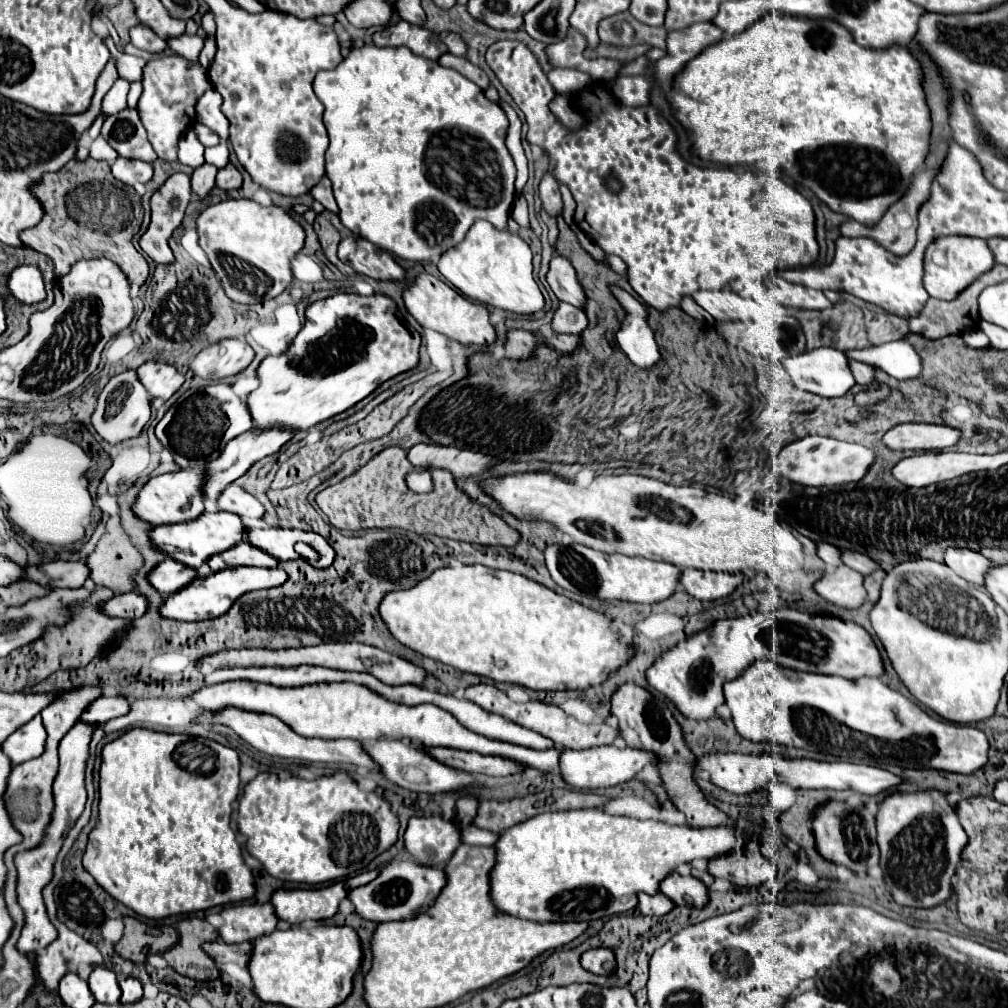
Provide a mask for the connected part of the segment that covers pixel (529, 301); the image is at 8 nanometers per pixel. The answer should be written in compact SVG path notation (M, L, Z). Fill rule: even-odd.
M476 221L466 233L466 239L440 257L438 271L460 295L476 303L516 315L532 315L544 307L542 291L532 277L532 253L528 243L510 231L494 229L488 221Z

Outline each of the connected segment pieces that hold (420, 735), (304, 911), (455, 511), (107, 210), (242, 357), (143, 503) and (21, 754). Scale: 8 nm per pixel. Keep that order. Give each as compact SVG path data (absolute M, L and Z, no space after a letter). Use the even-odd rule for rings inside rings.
M228 681L210 687L202 687L192 697L202 709L218 711L222 707L240 707L244 711L268 713L276 715L284 721L292 731L304 737L320 737L320 739L380 739L380 737L394 737L394 739L410 739L418 741L424 747L450 747L460 751L476 751L480 755L502 755L514 761L520 761L532 769L548 771L558 765L560 751L564 749L548 749L548 751L532 751L528 747L516 747L512 743L500 743L496 739L488 739L484 735L476 735L462 727L448 711L436 705L400 705L386 701L384 697L376 695L368 687L356 683L320 683L320 685L304 685L304 687L276 687L266 683L252 683L252 681Z
M338 881L324 889L294 889L294 891L276 891L272 905L276 915L290 923L298 925L306 919L330 919L342 899L348 897L348 883Z
M388 447L380 451L368 465L358 469L356 475L320 491L316 503L328 515L330 523L342 531L358 531L370 527L400 527L406 531L414 531L418 535L444 533L438 537L506 547L516 545L516 541L520 539L520 535L512 527L508 527L498 515L492 515L484 505L478 505L464 491L460 491L450 471L432 469L434 491L426 495L418 495L408 489L406 473L410 471L414 471L414 467L408 461L406 451L400 447Z
M72 159L60 171L46 173L34 187L34 195L44 205L44 219L36 227L22 231L20 239L26 247L54 259L56 277L66 275L80 259L108 257L124 271L132 285L144 285L150 267L132 245L132 237L140 229L144 217L142 201L130 185L112 177L106 161Z
M222 339L200 351L190 369L202 379L224 379L242 373L252 359L254 351L244 339Z
M204 467L198 469L182 469L176 473L166 473L160 477L152 477L140 491L136 503L134 503L134 513L152 523L152 525L164 525L164 523L184 523L200 517L204 513L204 493L196 489L196 475L202 475L204 483Z
M36 715L32 721L28 721L28 725L22 725L4 741L4 753L8 755L12 765L18 765L28 759L34 759L36 755L42 755L44 743L46 729L42 725L42 717Z

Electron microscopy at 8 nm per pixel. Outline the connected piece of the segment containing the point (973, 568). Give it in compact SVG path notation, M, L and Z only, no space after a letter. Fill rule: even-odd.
M948 547L944 553L944 563L962 579L982 585L984 575L994 567L982 553L970 551L970 549L958 549L958 547Z

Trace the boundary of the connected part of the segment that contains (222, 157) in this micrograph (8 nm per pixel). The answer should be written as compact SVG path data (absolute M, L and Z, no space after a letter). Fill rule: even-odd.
M220 143L218 147L208 147L206 149L206 161L218 169L228 165L228 145Z

